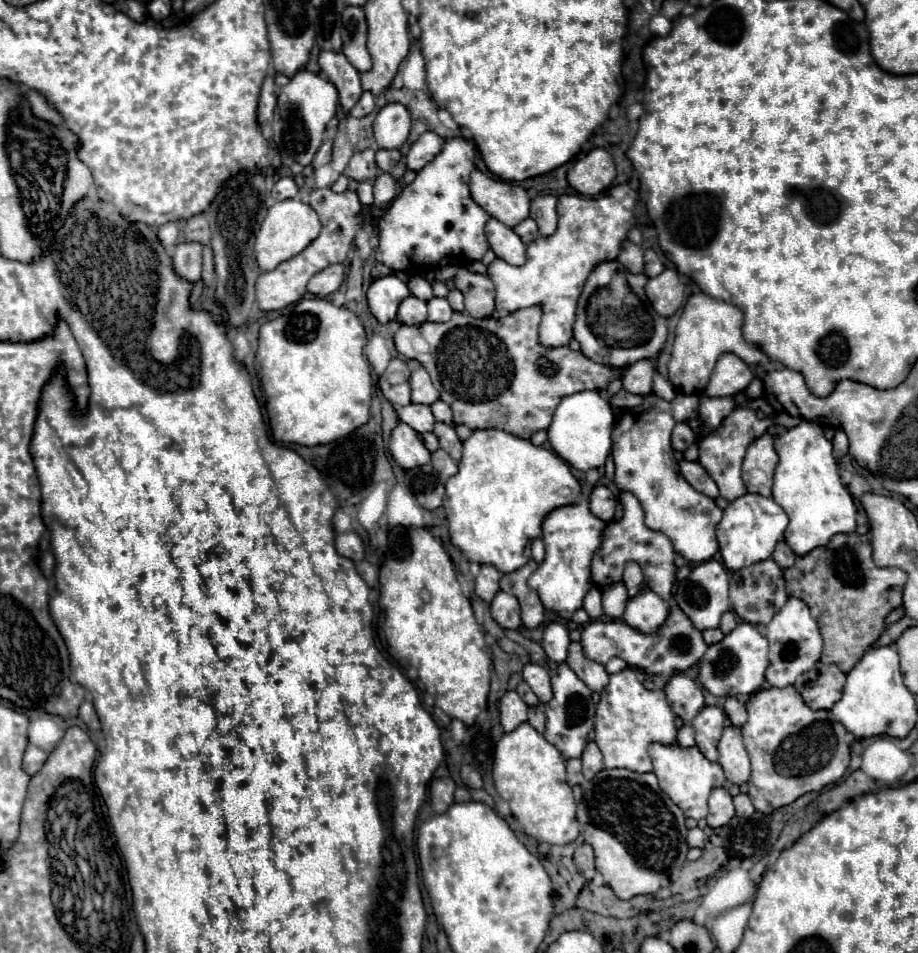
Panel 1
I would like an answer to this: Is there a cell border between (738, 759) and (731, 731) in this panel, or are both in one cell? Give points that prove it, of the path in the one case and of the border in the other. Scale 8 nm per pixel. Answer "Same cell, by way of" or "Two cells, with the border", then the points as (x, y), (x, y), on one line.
Same cell, by way of (733, 745)

